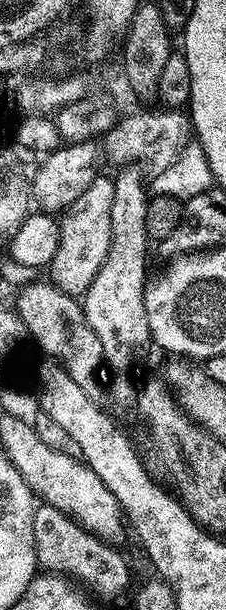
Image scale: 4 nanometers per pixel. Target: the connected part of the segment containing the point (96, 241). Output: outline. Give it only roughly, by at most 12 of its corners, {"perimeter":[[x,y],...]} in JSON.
{"perimeter":[[114,179],[60,215],[48,281],[84,295],[111,248]]}

